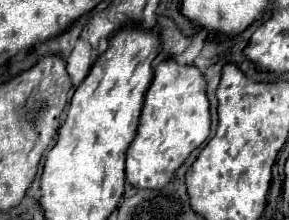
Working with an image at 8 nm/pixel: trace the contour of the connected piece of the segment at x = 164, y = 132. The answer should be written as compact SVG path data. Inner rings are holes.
M168 58L162 60L154 68L154 80L150 90L144 98L144 108L140 116L140 126L136 132L134 142L130 144L126 152L126 178L134 188L150 188L156 190L160 186L166 186L172 178L172 174L182 166L182 162L206 142L210 136L210 102L206 96L206 78L196 66L182 66L176 60Z

